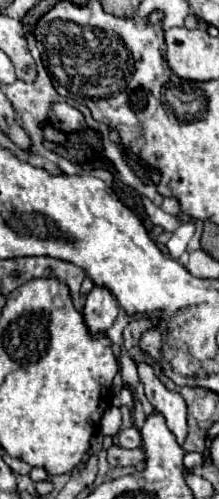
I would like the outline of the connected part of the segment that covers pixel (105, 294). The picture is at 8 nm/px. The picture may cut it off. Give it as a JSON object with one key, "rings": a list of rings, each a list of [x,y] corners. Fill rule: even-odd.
{"rings":[[[95,286],[87,294],[87,302],[85,302],[85,308],[81,314],[83,314],[83,322],[89,330],[89,334],[101,334],[113,326],[113,322],[119,314],[119,304],[107,288]]]}

